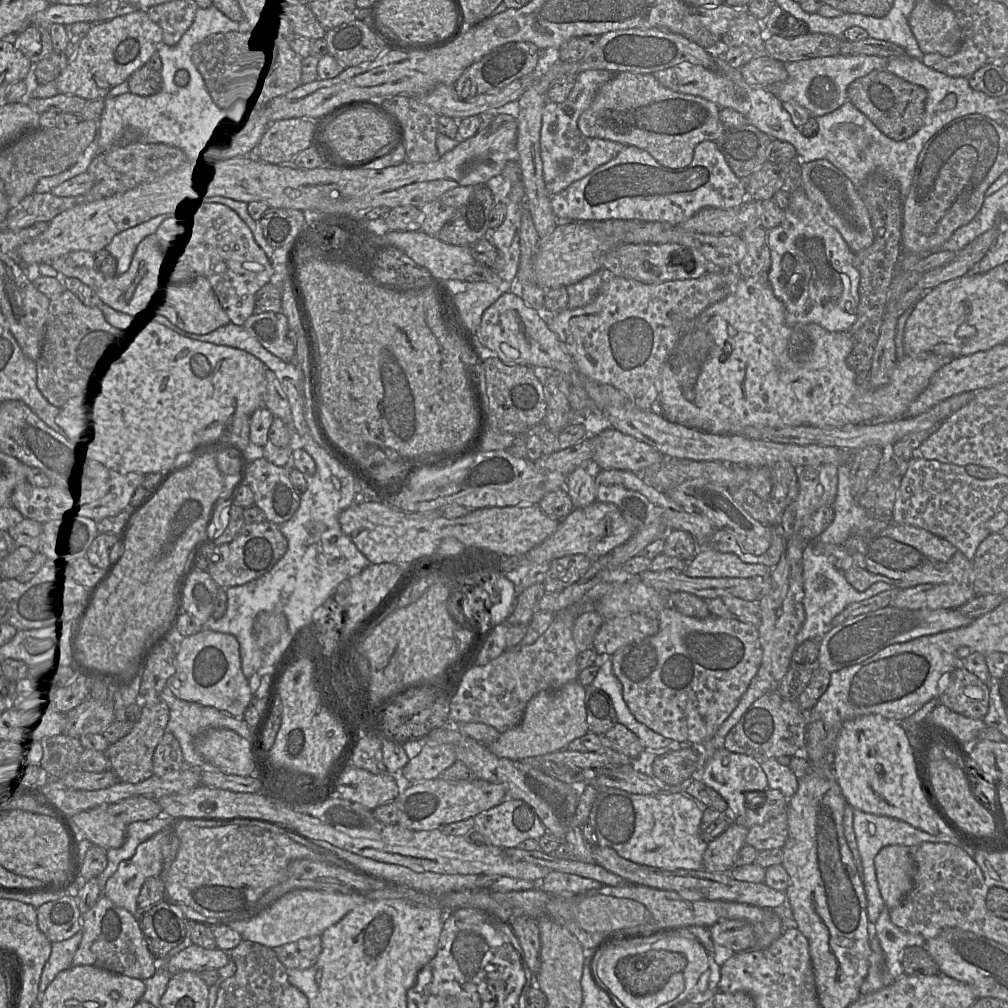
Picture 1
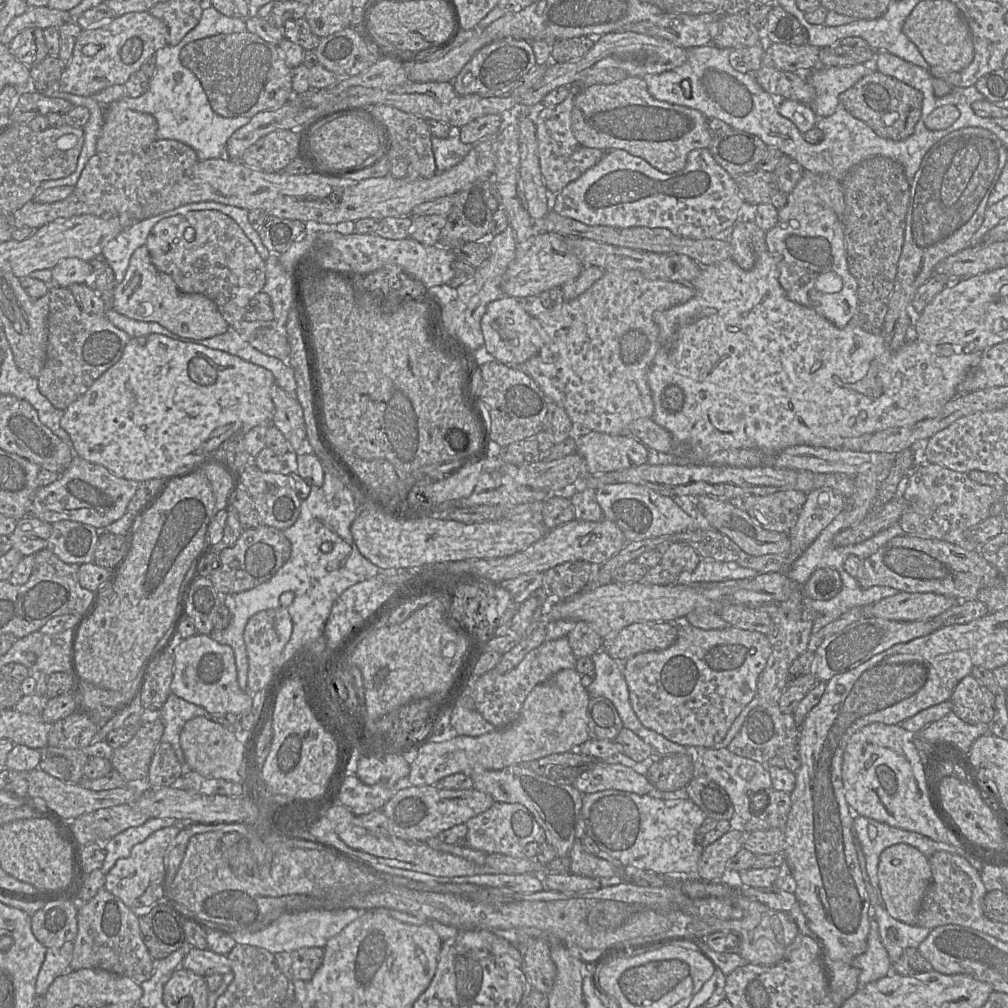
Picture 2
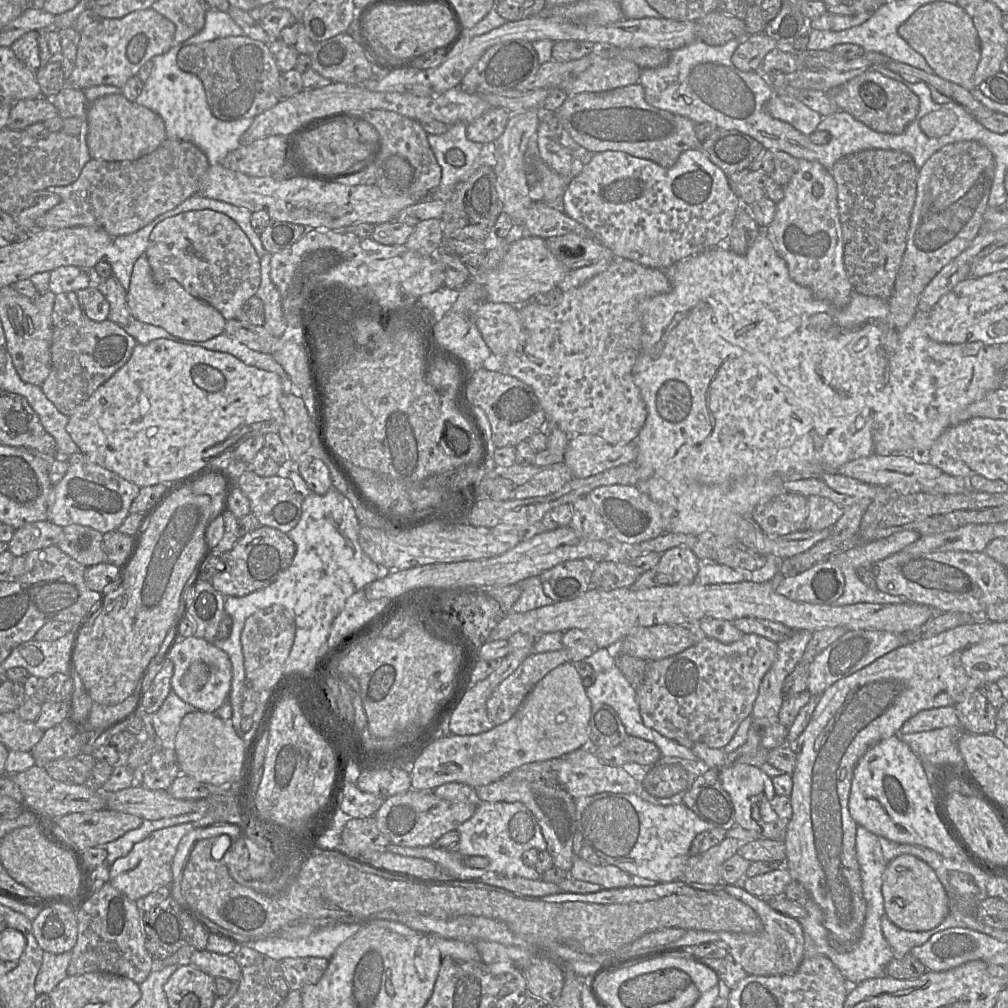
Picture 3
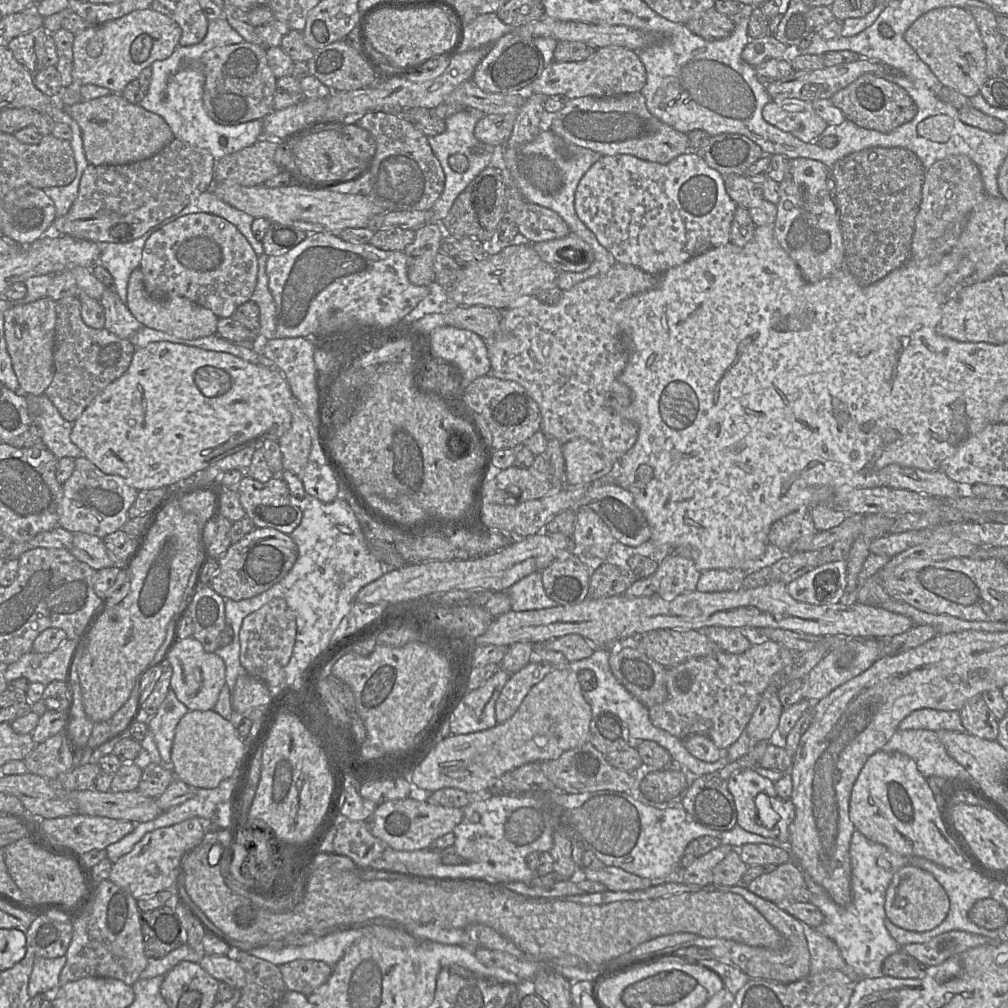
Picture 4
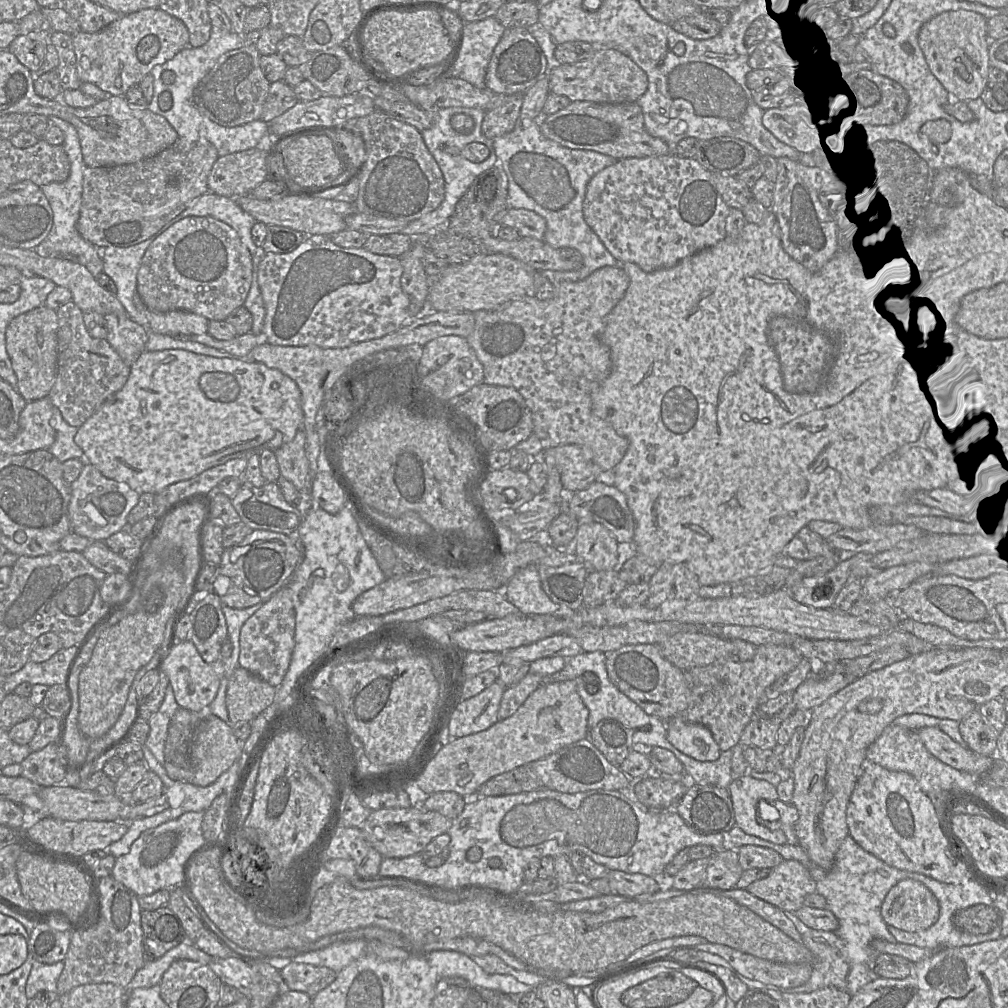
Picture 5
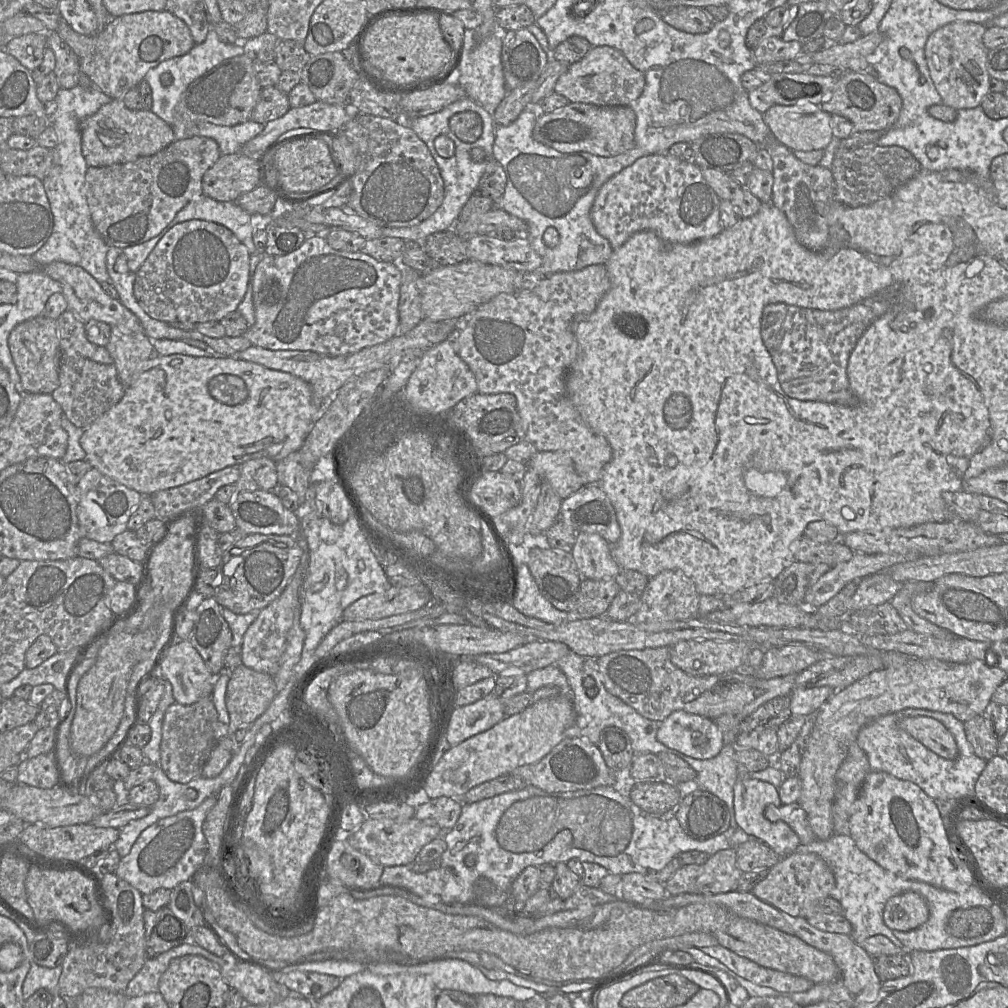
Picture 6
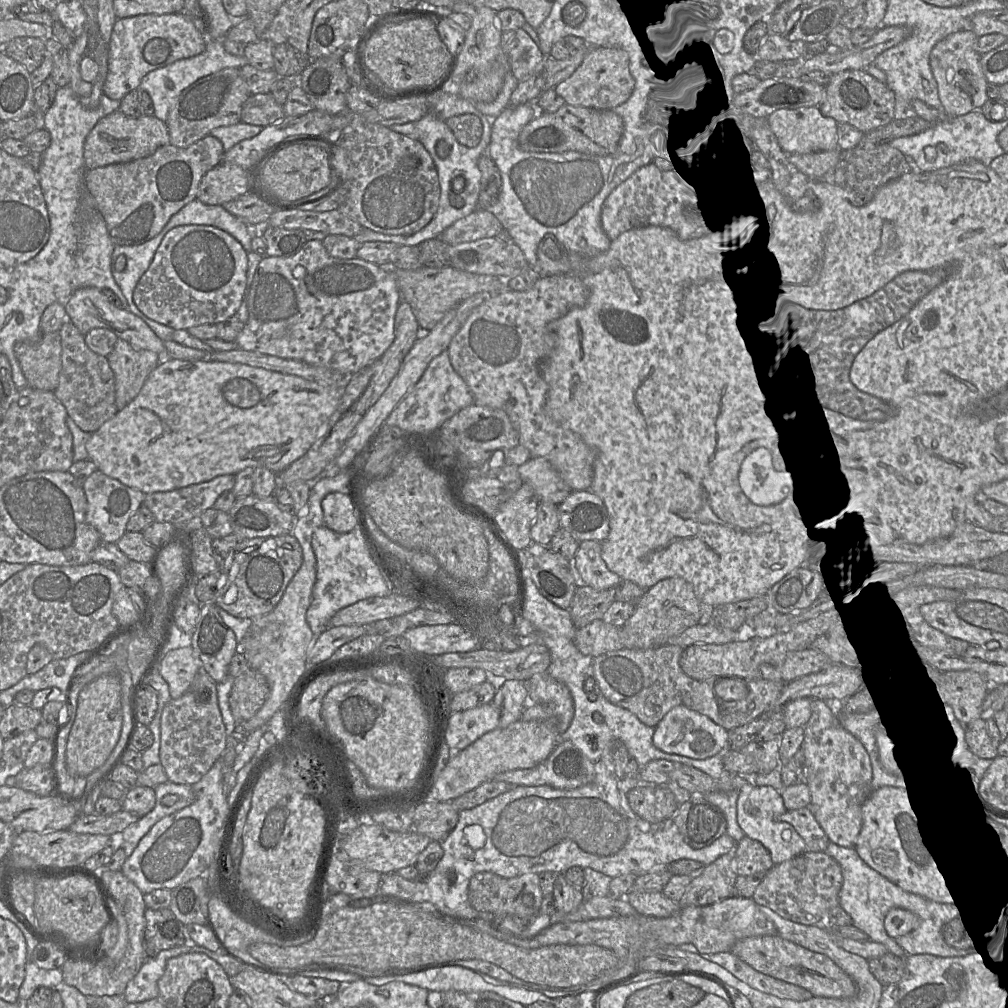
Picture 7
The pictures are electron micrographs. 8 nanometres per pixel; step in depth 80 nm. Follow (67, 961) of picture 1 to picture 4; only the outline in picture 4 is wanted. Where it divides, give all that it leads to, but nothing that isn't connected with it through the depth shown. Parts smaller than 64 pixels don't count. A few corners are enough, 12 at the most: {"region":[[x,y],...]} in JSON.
{"region":[[66,956],[36,957],[28,982],[32,999],[53,993]]}

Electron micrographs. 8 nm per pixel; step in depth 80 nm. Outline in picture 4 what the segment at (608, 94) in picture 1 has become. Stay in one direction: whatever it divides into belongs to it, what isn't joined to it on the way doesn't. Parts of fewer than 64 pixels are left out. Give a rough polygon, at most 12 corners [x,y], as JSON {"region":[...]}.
{"region":[[641,92],[571,99],[544,124],[602,156],[665,164],[688,134]]}

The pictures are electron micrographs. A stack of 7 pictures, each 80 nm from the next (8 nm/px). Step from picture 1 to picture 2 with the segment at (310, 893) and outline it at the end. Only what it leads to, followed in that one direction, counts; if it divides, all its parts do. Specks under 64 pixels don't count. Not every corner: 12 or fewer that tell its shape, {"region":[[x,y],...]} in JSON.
{"region":[[365,911],[284,913],[256,932],[229,933],[272,954],[324,948]]}

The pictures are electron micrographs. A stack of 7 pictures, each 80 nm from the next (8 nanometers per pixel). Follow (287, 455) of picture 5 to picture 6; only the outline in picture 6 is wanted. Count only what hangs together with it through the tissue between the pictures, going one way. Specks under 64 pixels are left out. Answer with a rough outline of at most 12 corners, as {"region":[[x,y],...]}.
{"region":[[298,451],[277,462],[278,483],[305,502],[310,472]]}

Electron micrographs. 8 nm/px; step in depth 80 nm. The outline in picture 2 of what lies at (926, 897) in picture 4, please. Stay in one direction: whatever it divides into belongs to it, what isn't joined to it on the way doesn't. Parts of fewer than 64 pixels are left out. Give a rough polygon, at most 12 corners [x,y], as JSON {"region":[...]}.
{"region":[[908,844],[880,854],[881,901],[917,925],[931,883],[929,857]]}

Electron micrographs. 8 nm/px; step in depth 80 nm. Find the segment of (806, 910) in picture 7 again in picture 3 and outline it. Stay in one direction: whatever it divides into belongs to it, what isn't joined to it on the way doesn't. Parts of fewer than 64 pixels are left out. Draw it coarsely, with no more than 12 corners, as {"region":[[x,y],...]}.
{"region":[[785,865],[745,877],[740,885],[768,899],[784,892],[792,877]]}

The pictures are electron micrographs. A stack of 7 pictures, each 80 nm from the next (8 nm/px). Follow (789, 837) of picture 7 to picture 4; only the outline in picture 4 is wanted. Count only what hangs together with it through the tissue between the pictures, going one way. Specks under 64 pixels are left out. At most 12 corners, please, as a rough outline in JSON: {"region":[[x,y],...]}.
{"region":[[753,768],[729,778],[737,825],[777,839],[779,830],[760,824],[758,794],[777,796],[771,780]]}

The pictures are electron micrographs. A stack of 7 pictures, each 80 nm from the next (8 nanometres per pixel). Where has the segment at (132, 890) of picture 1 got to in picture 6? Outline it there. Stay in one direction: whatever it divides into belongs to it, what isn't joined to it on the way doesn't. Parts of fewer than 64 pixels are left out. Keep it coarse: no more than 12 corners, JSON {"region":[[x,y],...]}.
{"region":[[216,803],[146,828],[115,874],[143,895],[207,868]]}

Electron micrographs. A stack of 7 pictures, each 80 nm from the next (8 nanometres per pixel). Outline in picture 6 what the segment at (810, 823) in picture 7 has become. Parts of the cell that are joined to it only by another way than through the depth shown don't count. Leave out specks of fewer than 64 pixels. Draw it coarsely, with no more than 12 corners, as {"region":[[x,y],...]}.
{"region":[[798,803],[769,805],[771,822],[788,824],[801,844],[815,840],[807,814]]}

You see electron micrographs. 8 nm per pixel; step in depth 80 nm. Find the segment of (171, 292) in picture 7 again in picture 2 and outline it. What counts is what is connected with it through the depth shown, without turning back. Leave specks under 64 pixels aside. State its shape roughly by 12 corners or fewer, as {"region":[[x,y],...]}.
{"region":[[217,210],[161,219],[146,246],[182,292],[229,325],[266,283],[265,260]]}

